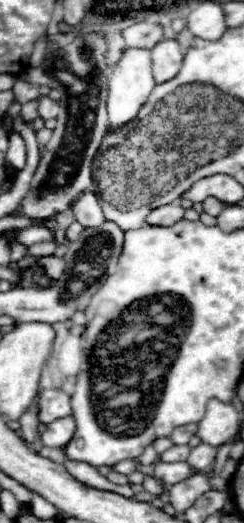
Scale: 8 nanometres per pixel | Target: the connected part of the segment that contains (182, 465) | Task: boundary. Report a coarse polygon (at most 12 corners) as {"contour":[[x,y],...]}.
{"contour":[[156,462],[154,478],[176,484],[192,474],[186,462]]}

